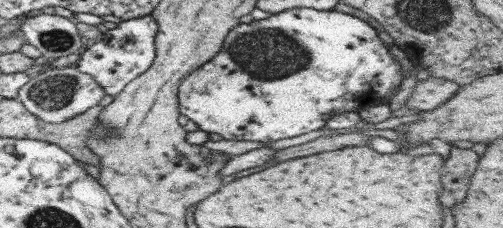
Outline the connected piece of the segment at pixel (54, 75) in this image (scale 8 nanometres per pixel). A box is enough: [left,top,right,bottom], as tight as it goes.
[16,66,104,126]

